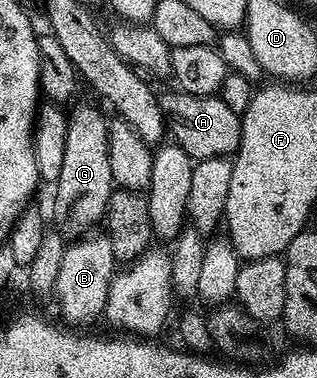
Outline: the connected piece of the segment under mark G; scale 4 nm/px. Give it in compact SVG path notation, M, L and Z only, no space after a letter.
M77 101L67 113L68 133L64 144L63 165L60 168L60 176L53 185L52 212L55 220L60 222L59 231L68 238L81 237L93 229L90 228L93 224L99 225L103 221L115 185L109 160L108 120L96 107L86 102L79 102Z

